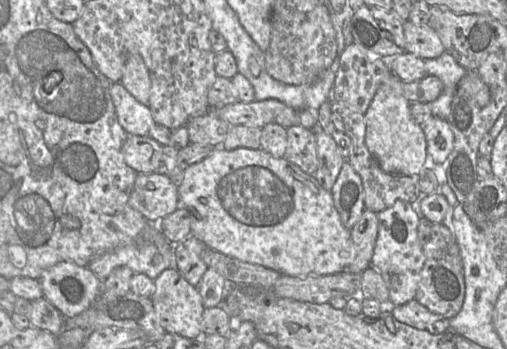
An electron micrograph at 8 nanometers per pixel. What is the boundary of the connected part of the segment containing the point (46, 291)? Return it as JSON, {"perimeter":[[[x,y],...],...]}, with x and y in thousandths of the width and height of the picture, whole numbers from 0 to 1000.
{"perimeter":[[[116,751],[75,797],[85,851],[130,911],[172,888],[203,837],[203,808],[172,762]]]}

